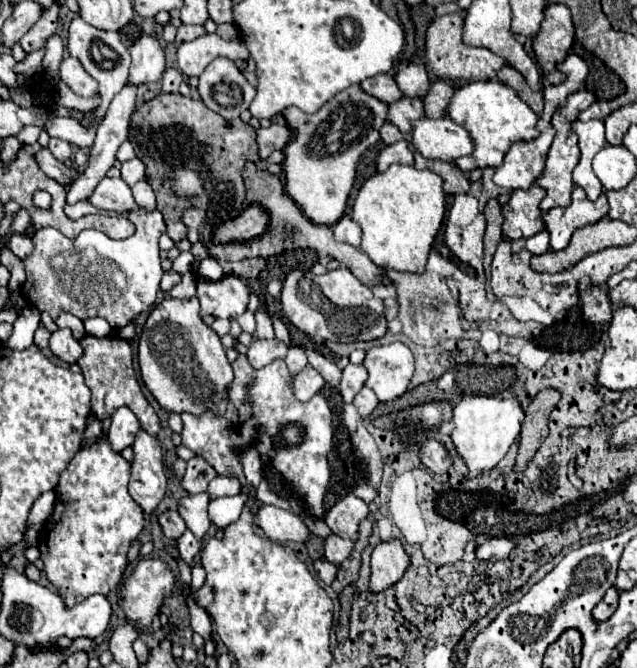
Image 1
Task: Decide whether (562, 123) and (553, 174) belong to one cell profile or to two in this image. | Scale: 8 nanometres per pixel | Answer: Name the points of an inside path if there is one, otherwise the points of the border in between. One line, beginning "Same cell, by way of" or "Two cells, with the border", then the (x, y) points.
Same cell, by way of (555, 156)

